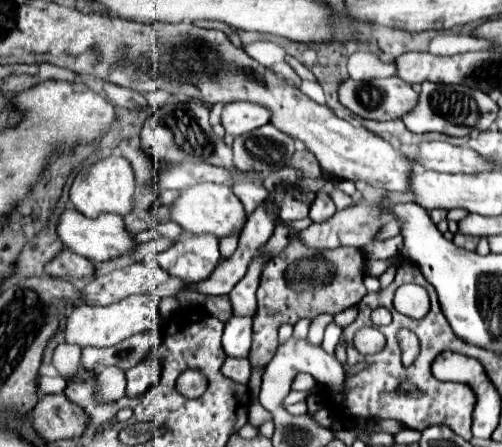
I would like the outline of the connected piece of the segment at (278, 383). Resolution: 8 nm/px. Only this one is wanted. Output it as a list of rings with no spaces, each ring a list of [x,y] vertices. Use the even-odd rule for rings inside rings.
[[[288,339],[284,345],[278,347],[274,359],[266,365],[264,377],[262,377],[262,391],[260,391],[260,405],[264,405],[268,411],[276,409],[276,405],[282,405],[284,397],[290,391],[290,383],[294,379],[296,373],[306,371],[310,373],[314,379],[342,379],[342,387],[344,387],[344,371],[342,365],[338,363],[338,359],[334,355],[328,355],[320,345],[310,345],[306,339]]]

